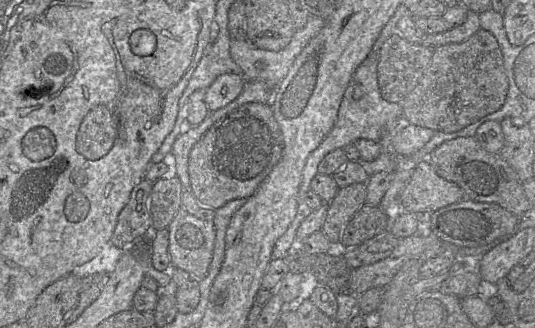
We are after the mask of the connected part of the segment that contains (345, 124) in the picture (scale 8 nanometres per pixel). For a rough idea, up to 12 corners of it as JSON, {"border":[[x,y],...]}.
{"border":[[379,53],[356,69],[337,121],[307,159],[299,198],[328,153],[361,138],[380,142],[402,125],[401,103],[383,97]]}

